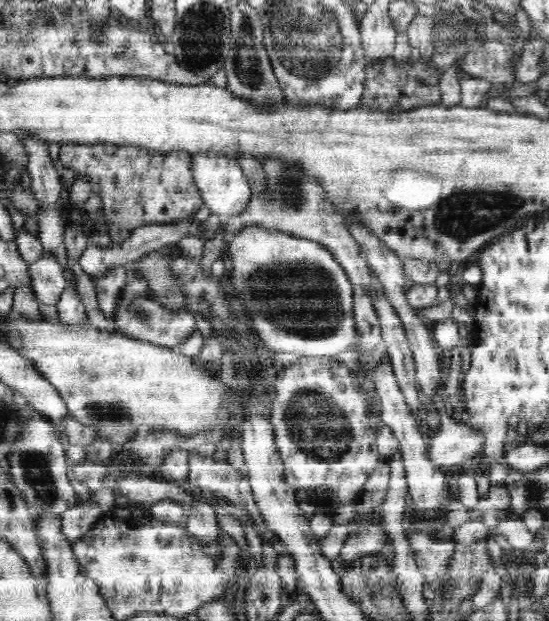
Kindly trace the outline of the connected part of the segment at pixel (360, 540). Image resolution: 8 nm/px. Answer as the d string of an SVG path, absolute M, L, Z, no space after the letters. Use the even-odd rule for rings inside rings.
M375 522L375 525L368 525L364 528L357 533L351 533L351 537L345 539L345 543L341 547L339 557L347 566L364 554L387 551L388 536L383 525Z

